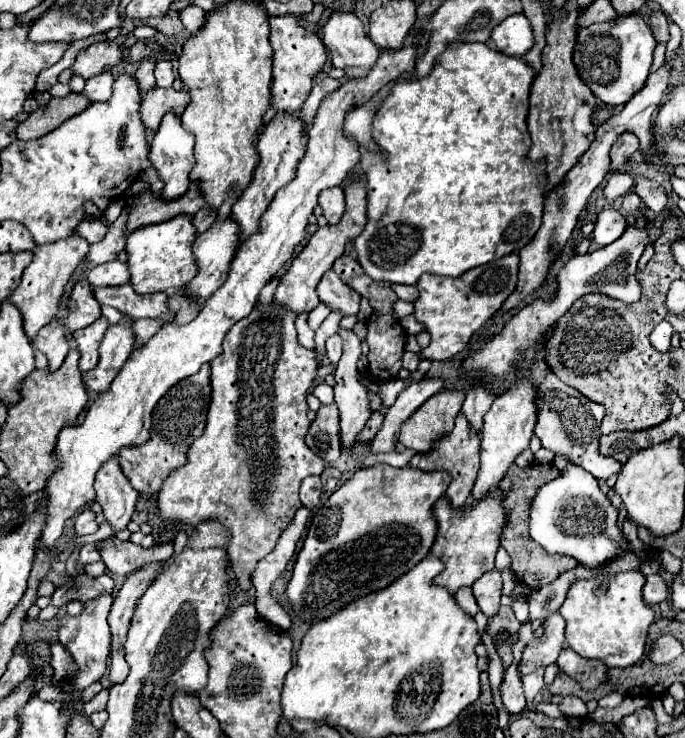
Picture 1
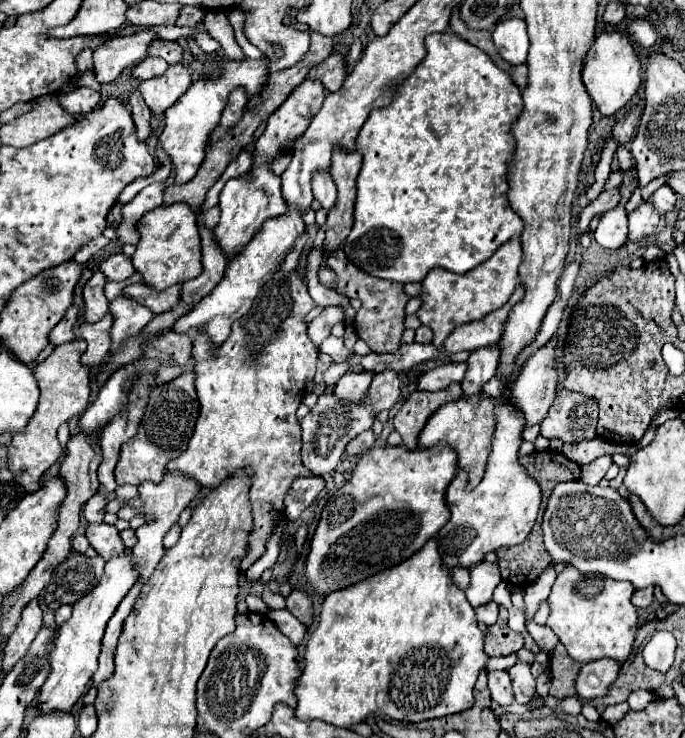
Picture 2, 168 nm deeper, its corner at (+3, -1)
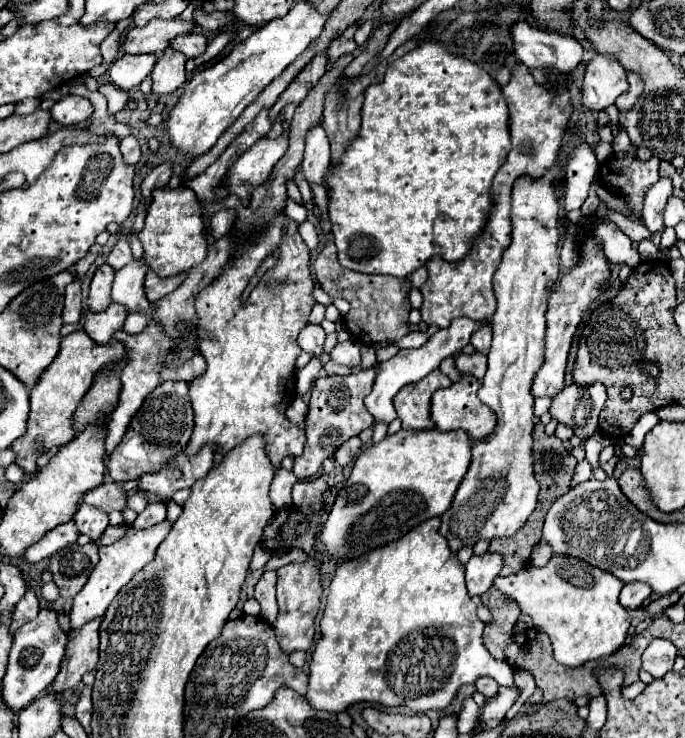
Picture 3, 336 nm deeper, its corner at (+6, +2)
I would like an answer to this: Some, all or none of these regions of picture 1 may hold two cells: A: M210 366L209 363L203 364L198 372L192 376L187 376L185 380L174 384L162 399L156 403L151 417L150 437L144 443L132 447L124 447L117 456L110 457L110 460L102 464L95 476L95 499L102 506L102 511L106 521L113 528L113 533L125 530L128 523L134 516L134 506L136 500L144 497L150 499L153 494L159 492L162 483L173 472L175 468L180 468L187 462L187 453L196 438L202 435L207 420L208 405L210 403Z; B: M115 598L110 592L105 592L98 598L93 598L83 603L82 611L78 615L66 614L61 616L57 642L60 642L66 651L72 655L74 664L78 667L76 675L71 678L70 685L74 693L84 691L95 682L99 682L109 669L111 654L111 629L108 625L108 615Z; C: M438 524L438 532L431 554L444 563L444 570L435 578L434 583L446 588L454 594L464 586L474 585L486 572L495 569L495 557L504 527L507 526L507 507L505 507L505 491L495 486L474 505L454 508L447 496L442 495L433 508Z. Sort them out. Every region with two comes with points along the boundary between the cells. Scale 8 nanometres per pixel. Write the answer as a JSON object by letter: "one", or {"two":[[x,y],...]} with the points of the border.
{"A":{"two":[[118,455],[121,471],[129,484],[141,496]]},"B":"one","C":"one"}

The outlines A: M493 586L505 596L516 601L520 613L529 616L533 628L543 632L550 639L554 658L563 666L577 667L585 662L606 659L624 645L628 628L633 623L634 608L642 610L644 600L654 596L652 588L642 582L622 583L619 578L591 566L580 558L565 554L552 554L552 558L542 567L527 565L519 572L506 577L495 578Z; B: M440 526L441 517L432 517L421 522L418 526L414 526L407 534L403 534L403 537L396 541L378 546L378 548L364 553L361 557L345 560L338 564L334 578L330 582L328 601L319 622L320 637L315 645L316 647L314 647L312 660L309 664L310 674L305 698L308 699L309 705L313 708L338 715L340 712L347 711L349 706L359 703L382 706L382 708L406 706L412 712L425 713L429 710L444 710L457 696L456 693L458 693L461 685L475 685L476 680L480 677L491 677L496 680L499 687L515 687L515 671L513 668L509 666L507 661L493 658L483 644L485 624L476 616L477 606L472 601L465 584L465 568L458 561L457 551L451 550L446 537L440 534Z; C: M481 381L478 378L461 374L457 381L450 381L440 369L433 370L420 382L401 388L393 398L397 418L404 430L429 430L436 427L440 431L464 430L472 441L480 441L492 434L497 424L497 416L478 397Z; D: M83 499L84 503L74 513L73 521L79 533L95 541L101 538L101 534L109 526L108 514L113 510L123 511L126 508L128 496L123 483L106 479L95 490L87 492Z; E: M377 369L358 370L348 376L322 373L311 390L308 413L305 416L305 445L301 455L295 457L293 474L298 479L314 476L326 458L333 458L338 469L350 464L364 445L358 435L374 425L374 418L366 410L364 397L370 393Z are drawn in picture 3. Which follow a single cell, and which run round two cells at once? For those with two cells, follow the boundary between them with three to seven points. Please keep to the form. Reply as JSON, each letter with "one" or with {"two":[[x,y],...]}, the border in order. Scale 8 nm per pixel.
{"A":{"two":[[624,583],[619,591],[618,601],[632,612]]},"B":"one","C":{"two":[[453,381],[445,387],[440,387],[430,398],[430,417],[435,426]]},"D":{"two":[[84,503],[96,505],[108,513]]},"E":{"two":[[357,437],[350,437],[334,452],[333,457]]}}

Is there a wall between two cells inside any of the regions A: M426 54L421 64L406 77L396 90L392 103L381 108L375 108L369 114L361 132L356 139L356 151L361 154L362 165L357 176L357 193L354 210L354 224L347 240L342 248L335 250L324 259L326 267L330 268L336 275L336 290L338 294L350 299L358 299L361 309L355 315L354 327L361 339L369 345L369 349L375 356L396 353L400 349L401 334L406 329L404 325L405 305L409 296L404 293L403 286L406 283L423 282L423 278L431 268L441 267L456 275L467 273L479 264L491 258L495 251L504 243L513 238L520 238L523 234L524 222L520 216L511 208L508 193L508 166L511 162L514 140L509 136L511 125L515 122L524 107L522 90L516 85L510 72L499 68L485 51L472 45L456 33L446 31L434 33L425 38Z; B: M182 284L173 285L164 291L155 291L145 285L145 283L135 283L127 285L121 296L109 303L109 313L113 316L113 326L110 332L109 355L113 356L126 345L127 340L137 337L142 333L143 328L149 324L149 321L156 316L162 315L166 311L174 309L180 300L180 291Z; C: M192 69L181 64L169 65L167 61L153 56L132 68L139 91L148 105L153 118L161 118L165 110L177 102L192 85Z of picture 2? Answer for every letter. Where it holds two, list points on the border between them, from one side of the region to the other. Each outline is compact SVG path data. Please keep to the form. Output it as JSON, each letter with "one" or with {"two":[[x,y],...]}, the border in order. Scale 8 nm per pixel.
{"A":{"two":[[342,248],[346,258],[358,268],[375,277],[403,284]]},"B":{"two":[[121,296],[124,295],[143,304],[153,316]]},"C":{"two":[[169,65],[165,72],[159,76],[147,78],[139,82]]}}

